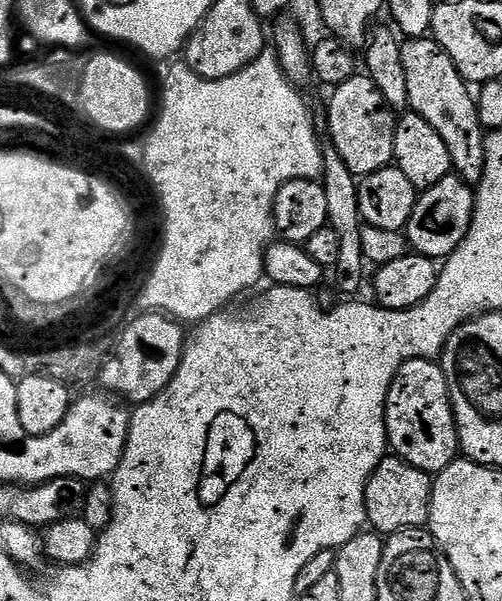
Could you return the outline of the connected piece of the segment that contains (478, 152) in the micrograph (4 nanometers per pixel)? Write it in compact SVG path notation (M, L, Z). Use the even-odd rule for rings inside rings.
M412 37L402 46L402 65L406 65L406 89L411 110L426 117L426 121L438 129L438 137L446 141L452 154L455 174L471 185L479 184L484 177L486 128L480 122L477 96L468 92L470 85L458 73L450 53L431 37Z

